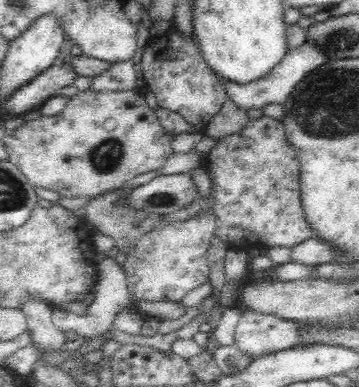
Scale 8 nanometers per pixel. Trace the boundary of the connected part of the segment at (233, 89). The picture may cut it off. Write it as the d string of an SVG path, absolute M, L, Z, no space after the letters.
M305 43L303 45L301 45L301 47L299 47L299 49L297 49L297 51L288 51L284 56L283 59L281 59L281 63L279 63L279 65L277 65L277 67L275 67L275 69L273 69L273 71L271 71L269 73L269 75L267 75L265 77L265 79L259 79L259 81L255 81L253 83L247 83L247 85L243 84L243 85L239 85L238 83L231 83L230 81L226 81L226 79L222 79L223 80L223 84L225 84L226 90L227 90L227 95L228 95L228 99L230 99L237 107L239 107L239 109L243 110L243 111L251 111L251 109L263 109L264 107L269 107L269 105L283 105L283 102L289 97L289 94L291 93L291 90L294 88L294 85L298 82L301 81L303 79L303 77L305 77L305 75L307 75L310 71L314 71L314 69L318 66L321 65L323 63L325 63L327 60L329 60L330 57L327 57L323 52L322 49L320 49L320 47L318 47L318 45L315 45L314 43Z

